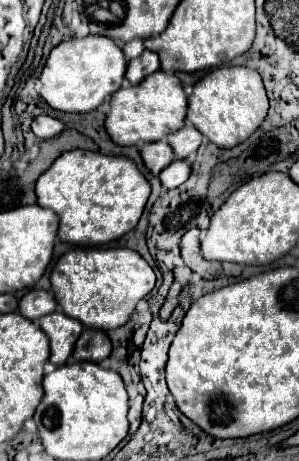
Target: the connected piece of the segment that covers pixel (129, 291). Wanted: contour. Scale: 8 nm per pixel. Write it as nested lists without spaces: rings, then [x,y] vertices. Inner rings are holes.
[[[73,248],[51,272],[51,288],[61,310],[83,326],[103,332],[125,326],[137,302],[155,288],[155,282],[153,268],[131,248]]]

